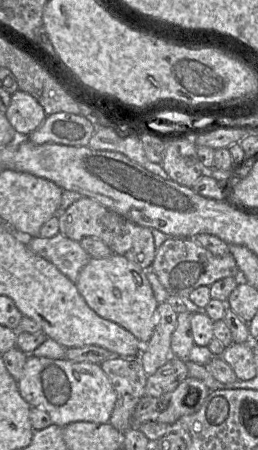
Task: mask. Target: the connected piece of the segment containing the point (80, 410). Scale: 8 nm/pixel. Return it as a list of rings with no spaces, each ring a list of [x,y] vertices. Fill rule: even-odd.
[[[28,355],[17,385],[20,395],[31,407],[44,409],[52,423],[62,428],[77,421],[108,423],[117,401],[109,378],[97,363]]]

